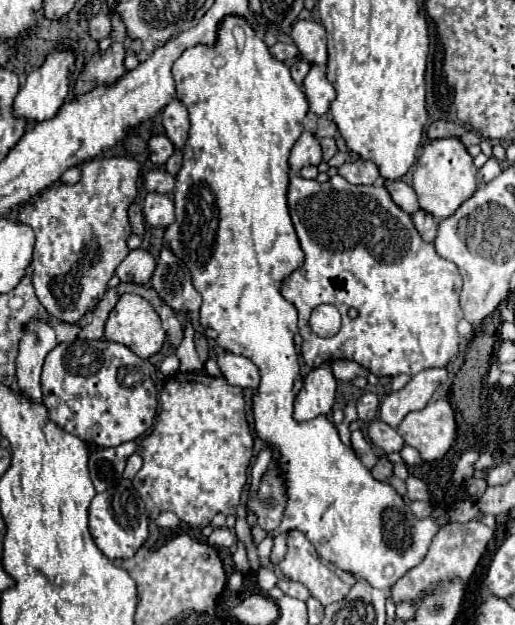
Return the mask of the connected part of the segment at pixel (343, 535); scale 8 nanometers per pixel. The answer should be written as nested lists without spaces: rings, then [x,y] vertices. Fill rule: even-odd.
[[[229,16],[221,22],[219,26],[219,36],[217,36],[217,42],[215,46],[195,46],[195,48],[189,48],[185,50],[173,64],[173,78],[177,82],[177,98],[181,100],[181,104],[187,108],[189,112],[189,120],[191,120],[191,130],[189,130],[189,140],[187,140],[187,150],[183,150],[183,166],[177,174],[177,180],[175,180],[175,190],[173,190],[173,198],[175,198],[175,222],[171,226],[167,226],[165,230],[165,242],[169,244],[171,252],[181,258],[189,272],[191,272],[191,278],[193,278],[193,286],[195,290],[203,296],[203,306],[201,306],[201,326],[209,326],[213,330],[217,330],[217,344],[223,346],[225,350],[233,352],[233,354],[241,354],[245,358],[249,358],[257,368],[259,368],[259,386],[253,394],[253,426],[255,426],[255,434],[273,450],[277,452],[277,466],[283,474],[283,482],[287,486],[287,510],[283,512],[283,522],[279,526],[279,532],[287,532],[287,530],[301,530],[309,542],[315,546],[317,554],[327,560],[327,562],[333,562],[335,566],[351,572],[355,578],[365,578],[373,588],[379,588],[379,590],[387,590],[391,588],[407,570],[411,570],[413,566],[417,566],[425,554],[427,554],[427,548],[431,544],[431,538],[437,534],[437,530],[447,522],[447,516],[439,518],[441,522],[433,520],[433,518],[427,518],[427,520],[415,520],[409,512],[409,506],[403,502],[403,498],[399,496],[399,492],[391,486],[391,484],[385,484],[385,482],[379,482],[371,476],[371,472],[361,464],[361,460],[355,456],[355,452],[345,446],[337,434],[337,428],[335,424],[329,420],[329,416],[317,416],[309,422],[297,422],[293,418],[293,402],[295,402],[295,392],[293,392],[293,382],[299,374],[299,360],[297,360],[297,352],[295,352],[295,344],[293,344],[293,336],[297,332],[297,308],[287,302],[283,296],[281,296],[281,284],[283,280],[295,272],[301,264],[303,264],[303,250],[301,250],[301,244],[299,244],[299,238],[297,238],[297,232],[293,228],[293,222],[291,222],[291,216],[289,216],[289,206],[287,206],[287,188],[289,188],[289,152],[293,148],[293,144],[297,142],[297,138],[301,136],[303,132],[303,118],[309,110],[309,102],[307,102],[307,96],[303,94],[301,86],[297,86],[291,78],[291,72],[289,68],[275,60],[265,42],[259,40],[253,32],[253,28],[243,20],[243,18],[237,18],[237,16]],[[385,510],[399,510],[405,514],[405,520],[407,524],[411,526],[411,534],[405,538],[403,546],[393,546],[385,540],[385,528],[383,528],[383,512]]]

